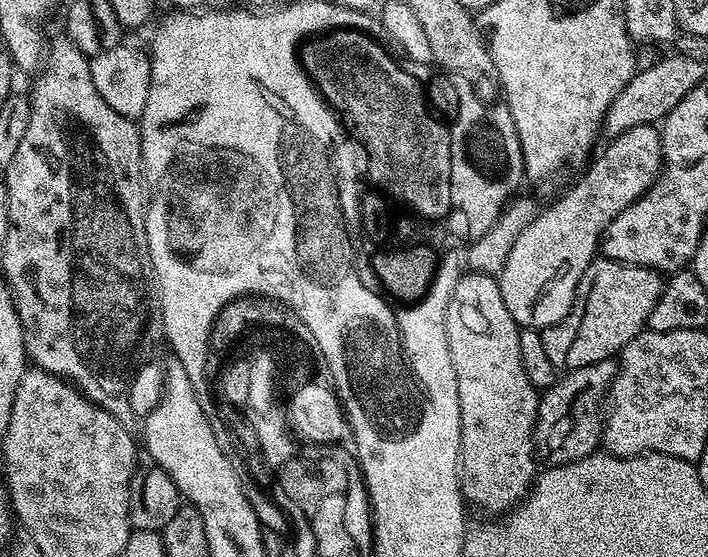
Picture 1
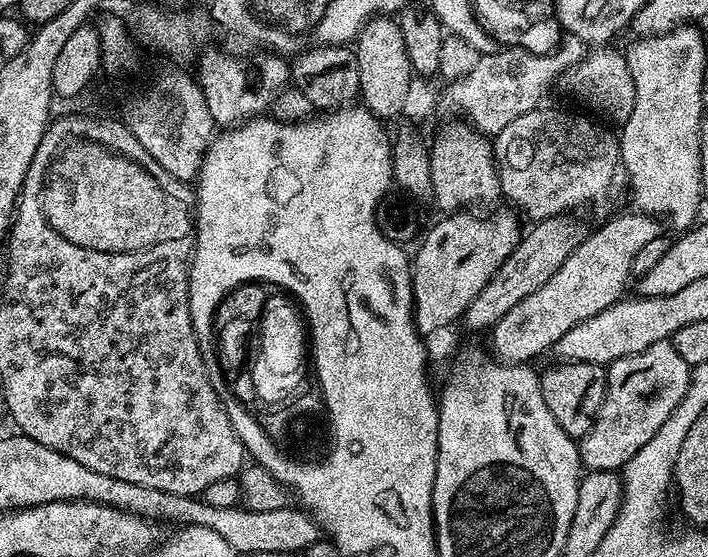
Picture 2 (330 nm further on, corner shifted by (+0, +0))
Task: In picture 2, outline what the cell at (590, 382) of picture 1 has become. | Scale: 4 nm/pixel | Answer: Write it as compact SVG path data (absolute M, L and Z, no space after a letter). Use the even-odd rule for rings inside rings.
M668 341L654 342L654 346L646 346L638 354L630 354L618 358L614 363L607 365L608 381L606 394L602 406L590 430L585 436L579 437L580 463L590 472L616 472L623 469L624 465L631 464L634 454L642 450L664 428L666 418L674 414L678 402L686 398L686 390L692 384L692 368L686 358L678 355L678 350Z

